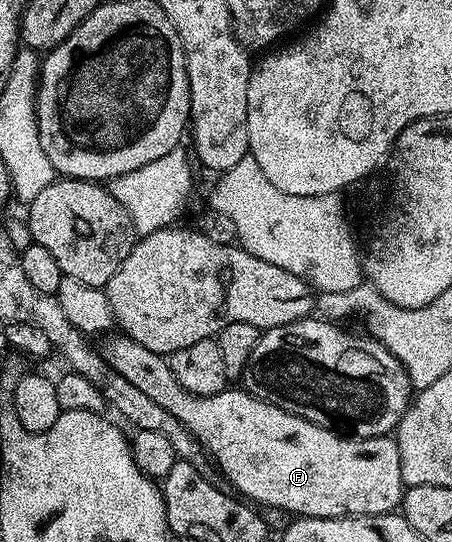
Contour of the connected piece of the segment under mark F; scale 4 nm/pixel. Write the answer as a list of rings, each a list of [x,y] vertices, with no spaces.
[[[125,334],[118,336],[102,348],[107,365],[167,413],[174,415],[201,449],[212,455],[221,474],[237,488],[235,491],[245,501],[256,506],[265,504],[268,508],[281,508],[284,512],[293,512],[291,515],[296,518],[313,516],[315,520],[332,520],[335,516],[387,516],[401,507],[406,485],[395,439],[388,436],[349,438],[330,428],[320,428],[314,422],[306,422],[235,386],[229,386],[213,396],[195,396],[183,388],[178,378],[174,378],[165,357],[154,350],[146,350],[146,346],[134,342]]]

